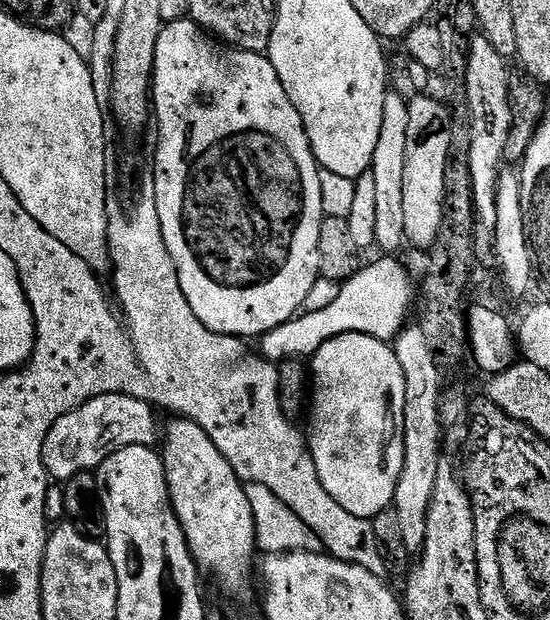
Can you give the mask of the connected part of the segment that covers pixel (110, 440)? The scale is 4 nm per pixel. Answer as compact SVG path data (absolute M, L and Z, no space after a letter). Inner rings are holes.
M130 394L98 395L77 409L71 409L46 435L42 459L53 482L69 481L79 473L99 470L100 464L110 455L131 445L156 447L162 441L162 425L156 422L157 410L145 398Z

